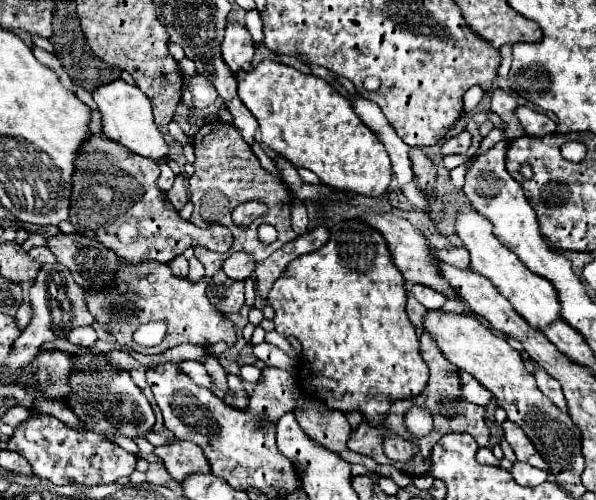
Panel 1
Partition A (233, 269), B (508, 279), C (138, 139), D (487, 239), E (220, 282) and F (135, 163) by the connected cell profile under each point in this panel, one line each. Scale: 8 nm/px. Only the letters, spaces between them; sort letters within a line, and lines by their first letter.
A
B D
C
E
F

